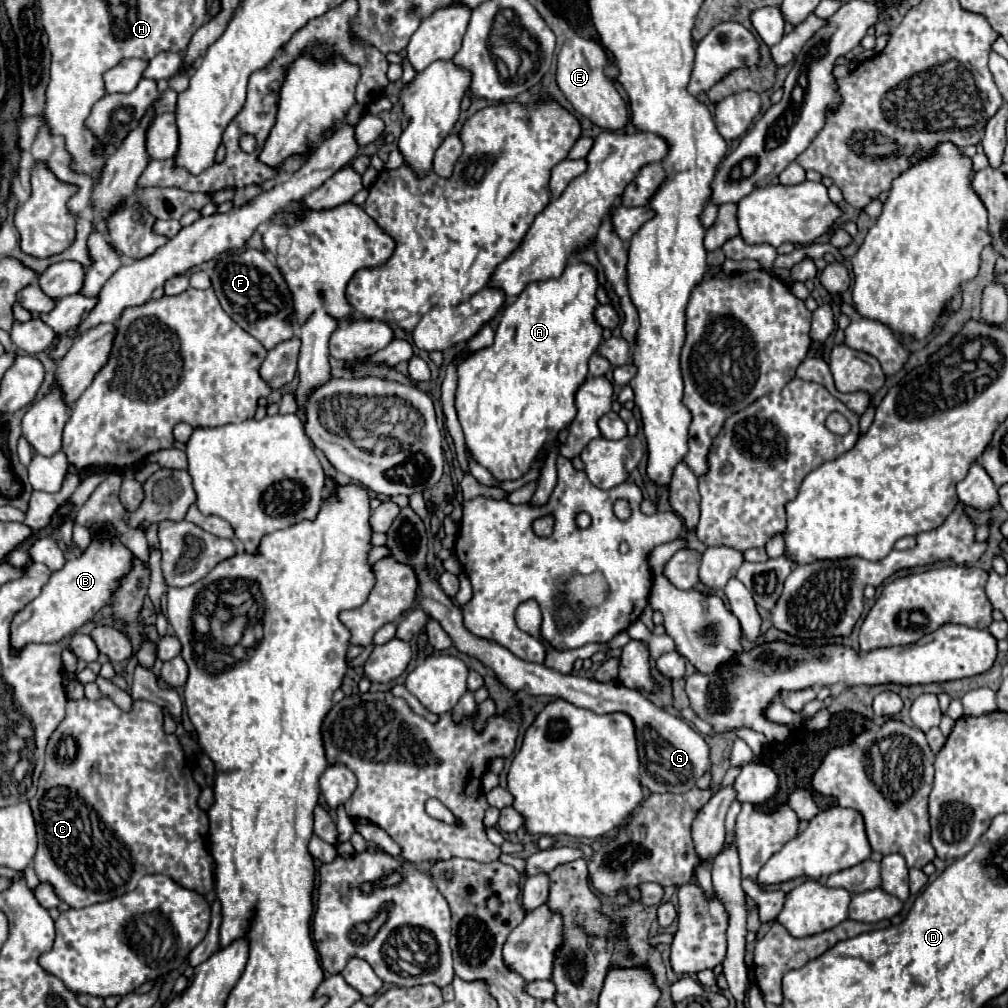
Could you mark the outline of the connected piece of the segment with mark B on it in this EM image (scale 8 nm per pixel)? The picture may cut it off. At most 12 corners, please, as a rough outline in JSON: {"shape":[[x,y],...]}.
{"shape":[[117,538],[91,542],[15,614],[13,656],[61,642],[133,562]]}

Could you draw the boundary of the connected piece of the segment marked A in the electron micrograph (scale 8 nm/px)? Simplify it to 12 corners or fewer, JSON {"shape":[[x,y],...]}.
{"shape":[[571,262],[509,304],[459,364],[475,462],[529,472],[565,430],[587,362],[597,276]]}

